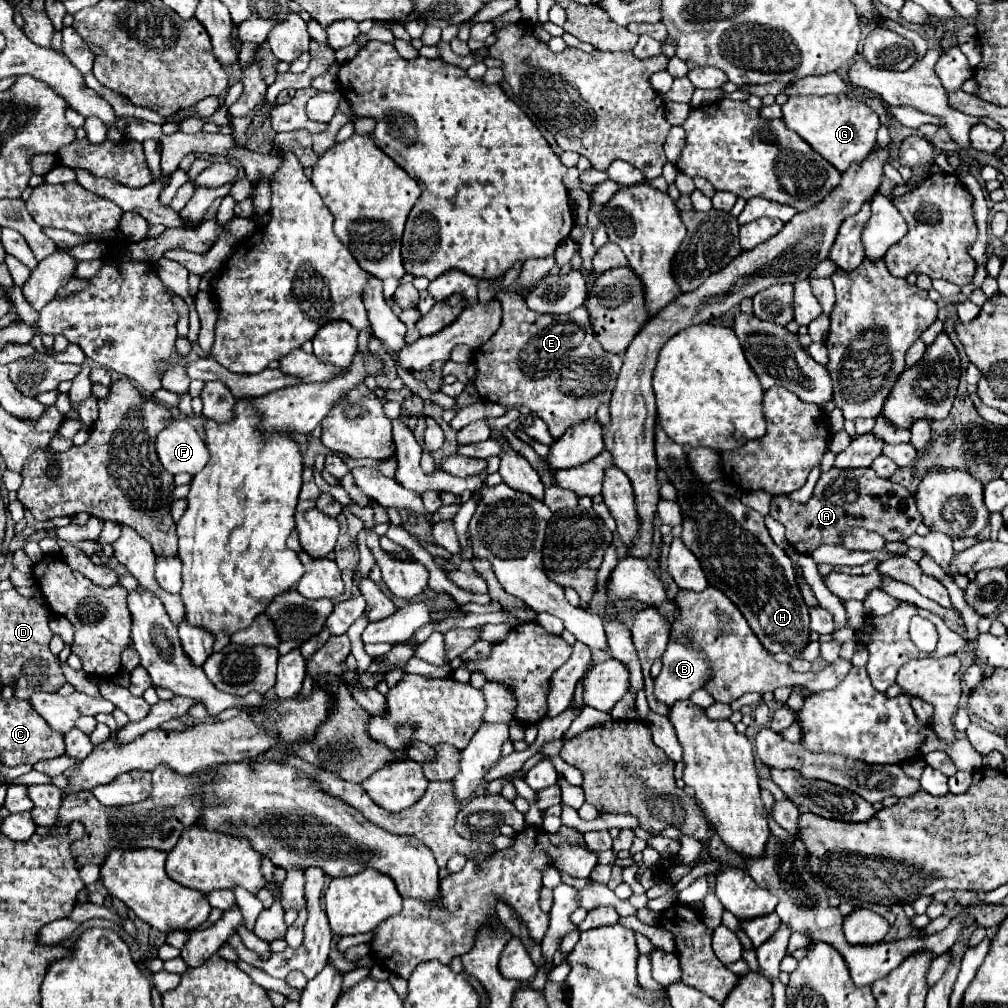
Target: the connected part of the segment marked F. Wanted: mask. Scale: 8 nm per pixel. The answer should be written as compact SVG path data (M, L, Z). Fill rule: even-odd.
M184 419L172 421L156 439L156 453L164 469L172 475L202 471L210 459L210 451L198 431Z

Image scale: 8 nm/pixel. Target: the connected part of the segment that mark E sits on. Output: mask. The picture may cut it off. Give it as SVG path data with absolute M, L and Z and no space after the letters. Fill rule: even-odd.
M502 279L478 281L479 302L487 303L494 294L504 307L504 317L492 339L474 351L474 387L486 401L504 407L530 407L530 411L548 425L550 435L560 439L570 425L594 417L602 403L610 403L622 359L600 347L592 335L588 311L584 307L576 307L576 311L566 315L542 315L530 311L520 293L510 289L496 291L500 285Z

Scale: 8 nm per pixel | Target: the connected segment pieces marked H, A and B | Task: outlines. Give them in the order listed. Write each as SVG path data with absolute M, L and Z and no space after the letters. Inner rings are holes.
M656 423L656 461L676 487L676 503L682 509L682 543L698 557L708 583L718 587L744 613L762 647L776 655L780 651L794 659L810 643L810 615L794 577L790 557L772 541L760 513L742 505L738 497L708 491L690 469L684 447L676 445Z
M836 467L820 475L808 503L794 503L786 495L774 495L770 517L786 527L786 541L802 555L812 555L820 545L838 545L838 535L852 527L876 531L886 541L904 541L922 523L916 501L906 487L878 477L874 469Z
M670 635L668 641L662 657L664 667L654 679L654 695L670 707L676 701L690 699L694 691L704 689L706 681L712 677L712 667L708 667L704 651L690 649L688 643L684 645L674 635Z

